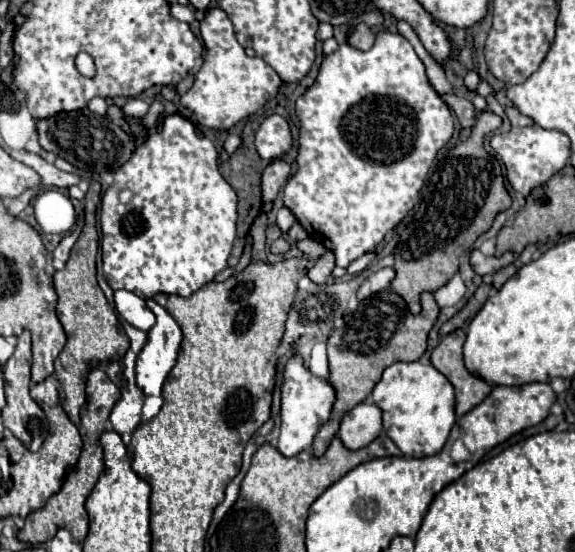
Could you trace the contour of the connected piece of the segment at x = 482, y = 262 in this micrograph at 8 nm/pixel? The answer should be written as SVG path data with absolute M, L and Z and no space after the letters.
M473 250L471 252L471 266L473 270L479 274L479 276L491 276L495 274L497 270L501 270L503 266L509 266L513 264L515 260L515 254L513 252L505 252L501 256L483 256L479 250Z

